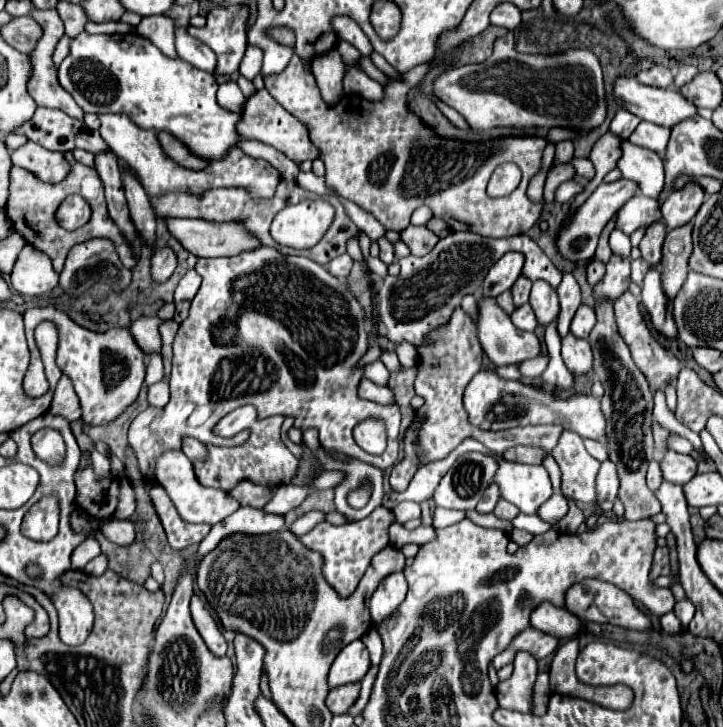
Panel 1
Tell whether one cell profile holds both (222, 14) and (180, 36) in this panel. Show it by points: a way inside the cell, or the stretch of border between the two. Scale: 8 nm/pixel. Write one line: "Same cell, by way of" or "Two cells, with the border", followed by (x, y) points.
Two cells, with the border (190, 26), (188, 28), (189, 35), (196, 37), (215, 52), (217, 64), (214, 74)

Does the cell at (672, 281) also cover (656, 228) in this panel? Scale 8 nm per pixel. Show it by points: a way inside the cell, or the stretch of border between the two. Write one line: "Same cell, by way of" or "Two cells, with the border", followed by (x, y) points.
Two cells, with the border (659, 268), (662, 259), (662, 248), (665, 242), (667, 231)

